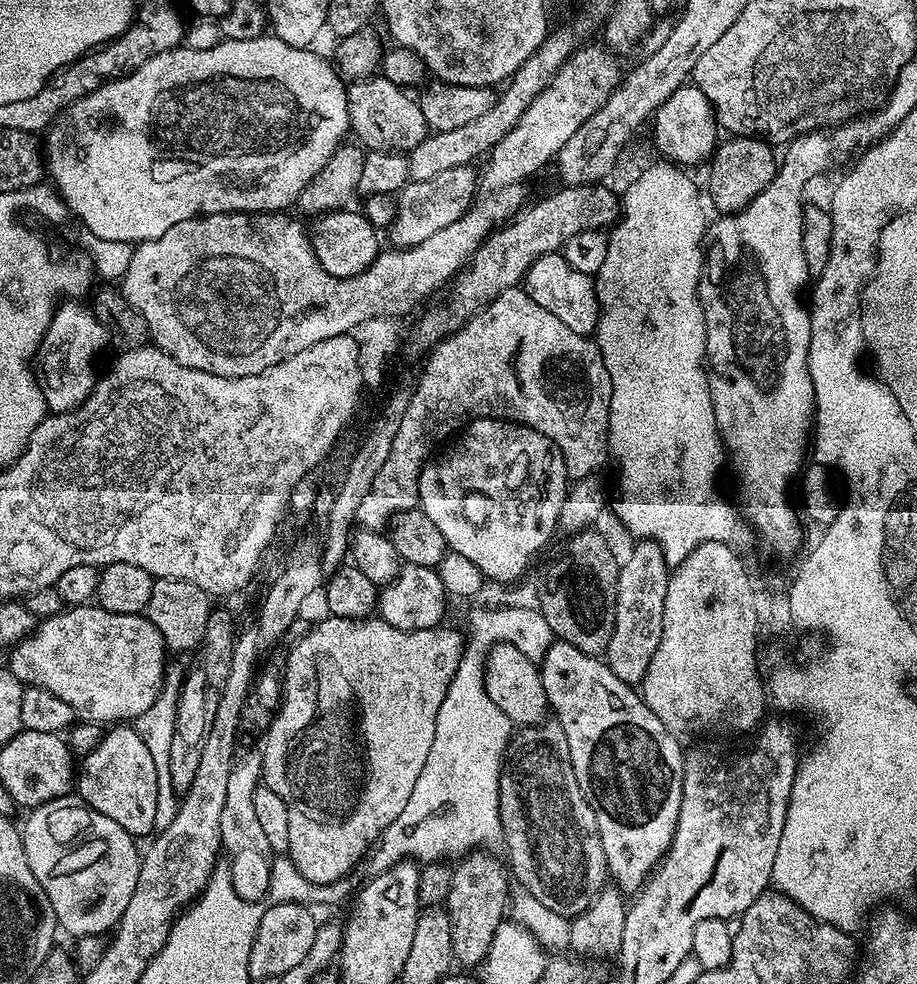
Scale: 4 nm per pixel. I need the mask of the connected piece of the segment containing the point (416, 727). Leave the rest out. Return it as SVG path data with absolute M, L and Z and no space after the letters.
M329 615L327 619L328 620L322 621L321 624L319 624L319 622L315 623L313 627L309 629L304 636L300 637L300 640L289 650L289 660L286 662L283 671L283 695L280 702L280 708L277 710L272 720L272 724L262 736L262 739L264 739L264 744L262 744L264 760L262 777L263 787L274 790L274 794L278 794L278 798L282 798L282 802L286 802L286 810L290 814L290 846L286 853L287 859L292 861L293 866L298 870L298 874L302 874L302 878L306 878L315 884L329 884L335 880L345 879L345 877L349 875L348 871L350 871L351 868L355 869L357 865L359 865L360 861L367 856L369 848L371 848L372 845L380 839L380 835L396 821L398 814L402 814L406 802L410 802L410 794L414 794L414 782L418 782L418 774L422 774L422 766L426 766L426 757L430 755L430 750L434 746L434 726L436 725L436 715L442 706L442 702L448 696L448 687L451 686L452 679L460 665L460 660L464 657L464 646L466 643L465 637L463 635L460 637L454 629L448 628L449 626L407 632L406 630L394 630L394 626L390 626L386 621L379 618L351 620L345 616Z

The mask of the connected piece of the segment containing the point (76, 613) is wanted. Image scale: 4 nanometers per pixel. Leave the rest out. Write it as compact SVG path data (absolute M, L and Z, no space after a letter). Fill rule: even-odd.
M68 606L56 616L41 619L33 632L11 652L12 657L6 660L6 667L24 685L44 688L71 706L81 721L95 721L101 726L135 721L136 717L146 714L146 710L154 706L164 687L164 639L158 626L151 624L144 614L114 614L99 606Z

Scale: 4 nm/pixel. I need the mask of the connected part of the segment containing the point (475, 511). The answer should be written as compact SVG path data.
M490 418L471 420L463 431L455 437L455 440L456 445L441 460L433 459L425 464L424 469L420 471L418 508L424 511L434 526L438 528L439 533L445 538L447 547L451 551L462 554L462 558L470 558L470 562L474 562L474 566L478 566L478 570L484 576L485 581L492 582L492 580L497 580L500 584L508 584L511 580L518 579L527 570L528 563L547 546L548 539L552 536L552 531L554 533L557 531L560 523L562 502L568 496L570 487L568 471L564 465L564 453L550 438L538 434L538 430L528 428L524 424L513 424L510 420L491 420Z

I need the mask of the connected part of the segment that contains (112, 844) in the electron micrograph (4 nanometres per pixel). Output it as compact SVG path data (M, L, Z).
M76 794L59 796L50 802L39 804L27 816L28 821L22 824L26 862L30 862L30 870L34 870L34 878L40 883L40 889L54 910L57 925L63 931L65 928L72 938L98 936L115 929L138 882L141 853L138 848L136 852L137 841L134 837L122 830L114 818L98 814L98 810L84 803Z

